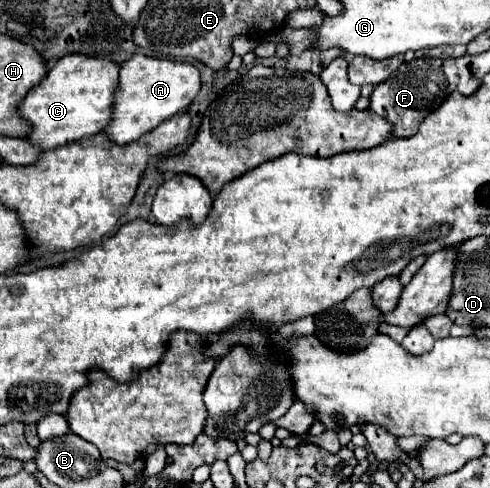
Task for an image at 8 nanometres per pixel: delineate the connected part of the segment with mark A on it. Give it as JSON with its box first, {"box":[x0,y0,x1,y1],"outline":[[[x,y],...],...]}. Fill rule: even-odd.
{"box":[103,55,201,145],"outline":[[[133,55],[119,69],[119,87],[115,89],[115,105],[111,107],[113,115],[111,123],[103,129],[103,133],[109,141],[117,145],[131,143],[155,129],[159,123],[177,115],[179,111],[185,111],[199,93],[199,89],[201,75],[193,65]]]}

